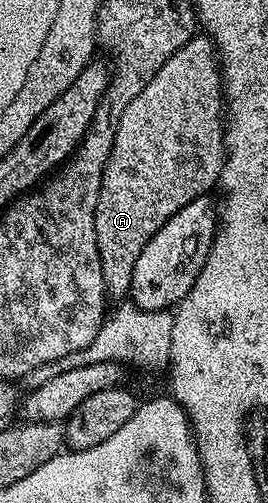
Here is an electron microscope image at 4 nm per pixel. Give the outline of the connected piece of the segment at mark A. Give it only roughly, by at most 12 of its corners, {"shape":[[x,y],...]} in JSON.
{"shape":[[195,35],[124,107],[94,212],[107,298],[219,184],[224,74]]}

